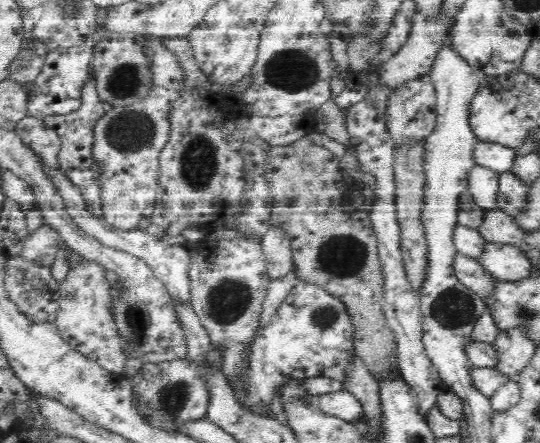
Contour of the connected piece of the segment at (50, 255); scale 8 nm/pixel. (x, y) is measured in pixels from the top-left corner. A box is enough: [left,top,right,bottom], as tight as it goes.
[21,225,59,266]

